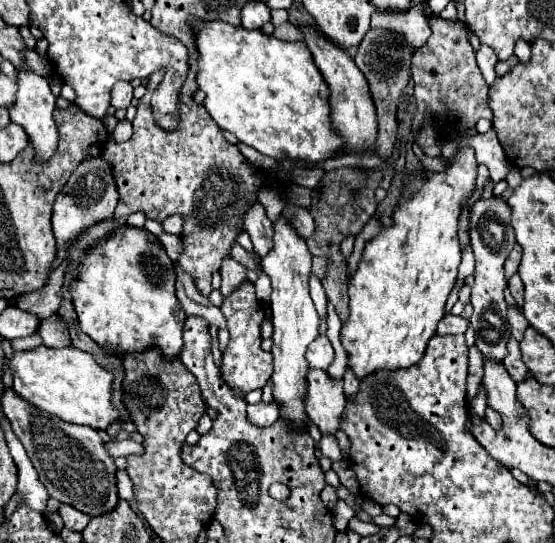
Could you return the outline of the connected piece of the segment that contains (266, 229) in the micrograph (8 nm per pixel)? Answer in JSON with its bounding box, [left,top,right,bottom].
[244,202,274,258]

